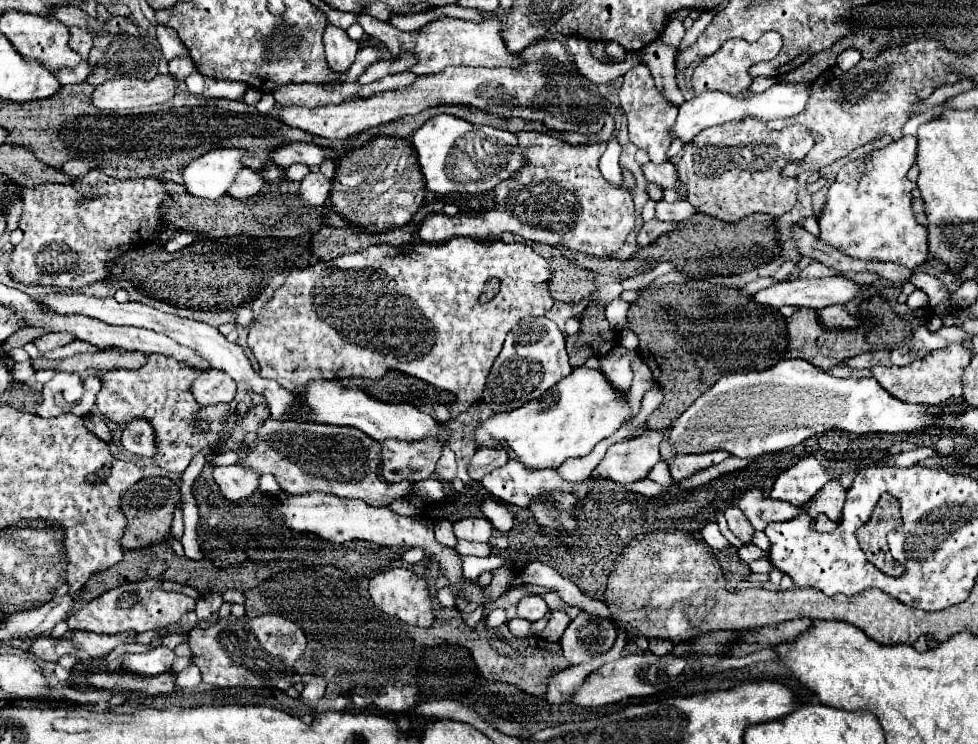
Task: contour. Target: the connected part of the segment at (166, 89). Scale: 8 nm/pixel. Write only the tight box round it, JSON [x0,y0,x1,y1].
[92,74,180,113]

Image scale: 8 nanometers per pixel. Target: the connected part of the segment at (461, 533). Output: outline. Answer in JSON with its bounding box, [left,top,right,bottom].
[454,518,492,542]

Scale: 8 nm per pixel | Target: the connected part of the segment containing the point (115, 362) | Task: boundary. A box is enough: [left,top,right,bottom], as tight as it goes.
[32,352,146,376]

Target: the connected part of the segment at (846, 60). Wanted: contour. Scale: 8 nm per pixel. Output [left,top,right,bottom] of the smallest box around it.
[838,50,860,70]

